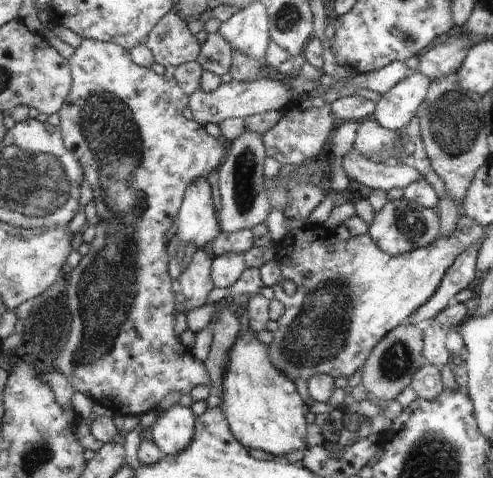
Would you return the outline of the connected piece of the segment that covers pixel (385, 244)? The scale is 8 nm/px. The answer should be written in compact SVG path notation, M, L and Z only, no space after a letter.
M399 198L386 202L380 212L374 214L373 223L368 227L368 235L384 254L399 257L415 248L427 247L438 238L438 217L431 209L421 209Z

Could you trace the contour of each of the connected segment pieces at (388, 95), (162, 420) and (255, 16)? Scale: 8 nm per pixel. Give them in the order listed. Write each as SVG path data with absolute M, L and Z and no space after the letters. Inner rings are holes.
M418 71L397 82L374 103L374 122L389 131L401 130L426 98L430 82Z
M177 403L164 411L157 411L151 428L151 439L167 456L181 454L191 446L195 434L195 417L192 407Z
M256 1L250 6L239 9L227 21L218 24L217 32L230 45L231 50L239 51L240 54L246 55L259 63L259 60L264 57L267 44L270 40L265 8L261 3Z

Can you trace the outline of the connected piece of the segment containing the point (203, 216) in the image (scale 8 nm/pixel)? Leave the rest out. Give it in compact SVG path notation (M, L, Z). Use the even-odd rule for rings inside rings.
M195 178L195 182L187 188L183 207L178 215L176 235L179 238L179 249L187 243L194 244L196 250L203 249L219 232L210 184L206 178Z

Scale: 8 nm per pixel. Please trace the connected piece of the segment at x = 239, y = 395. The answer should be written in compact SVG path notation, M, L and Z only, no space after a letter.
M250 329L246 332L237 330L221 376L219 408L229 423L231 434L244 447L263 450L275 456L275 460L281 460L293 450L306 448L305 414L308 408L293 382L271 366L266 346L253 337L254 333Z

